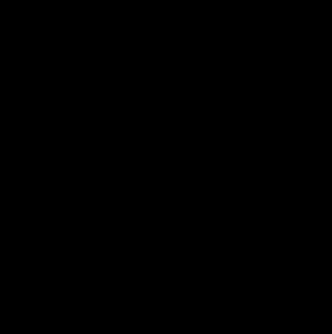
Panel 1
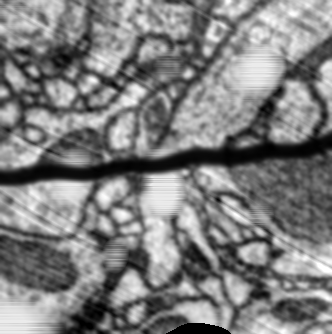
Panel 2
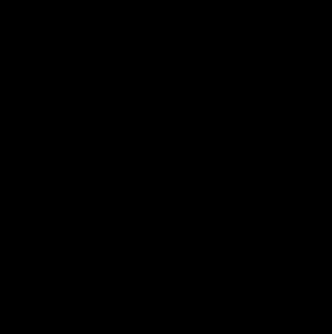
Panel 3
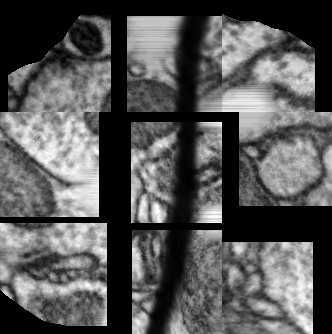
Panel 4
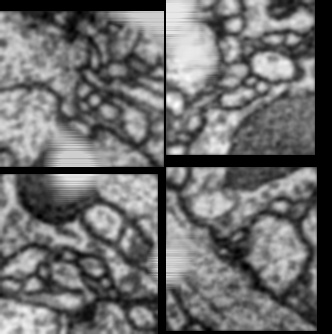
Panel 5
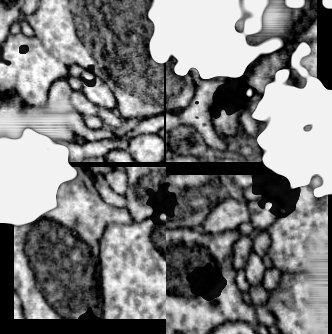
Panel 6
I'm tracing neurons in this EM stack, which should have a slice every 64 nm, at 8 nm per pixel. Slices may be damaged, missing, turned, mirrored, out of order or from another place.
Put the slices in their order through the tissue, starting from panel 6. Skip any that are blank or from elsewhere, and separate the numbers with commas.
6, 4, 2, 5

